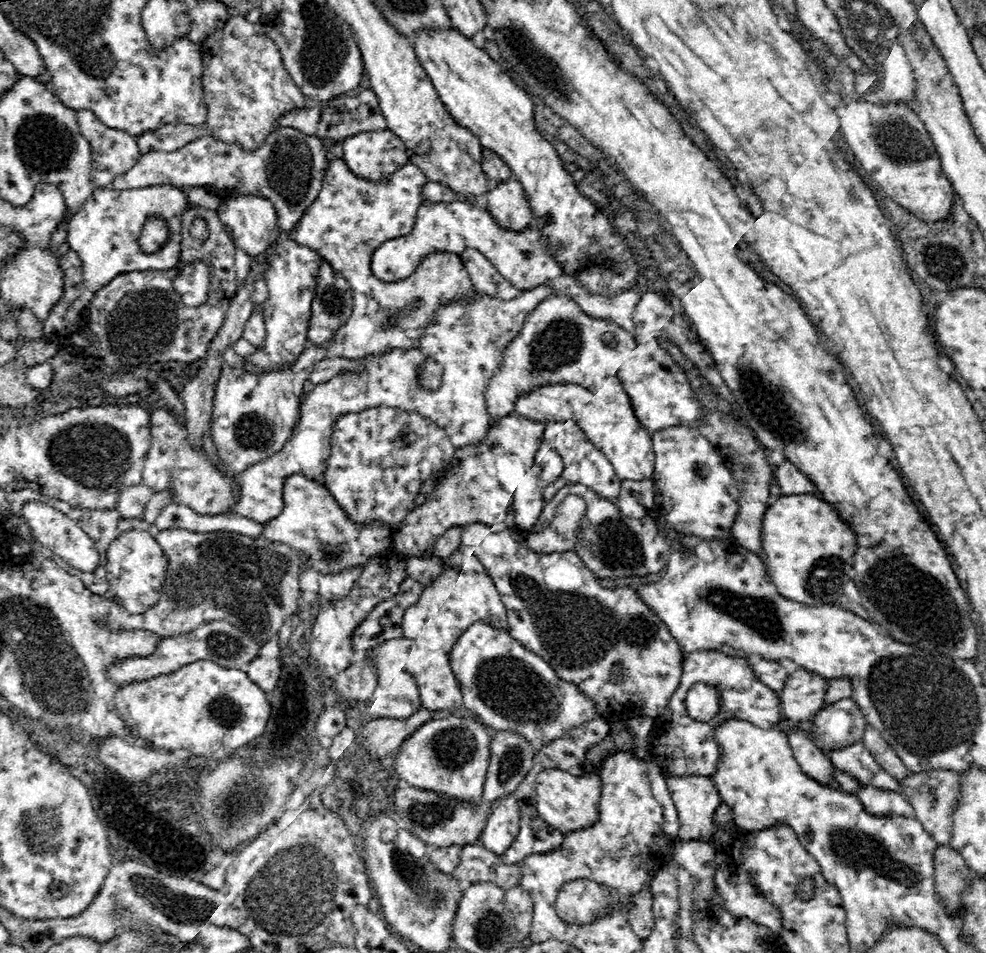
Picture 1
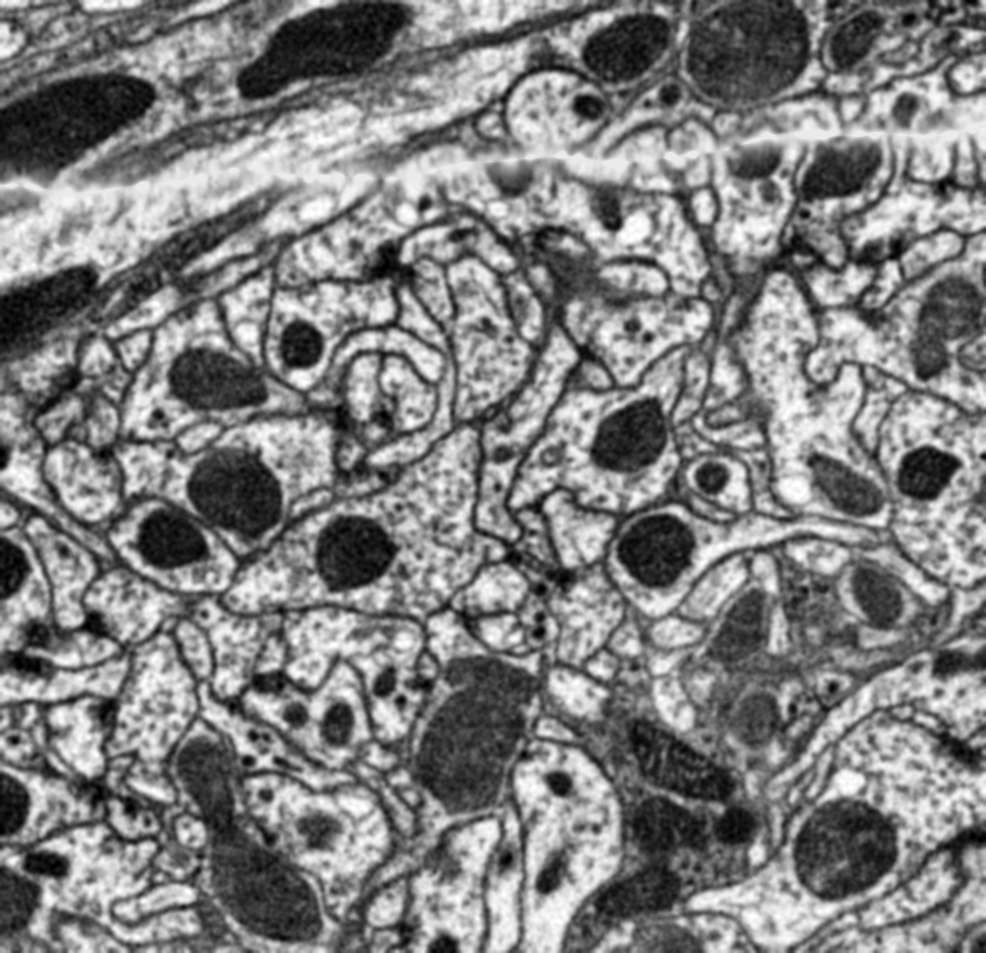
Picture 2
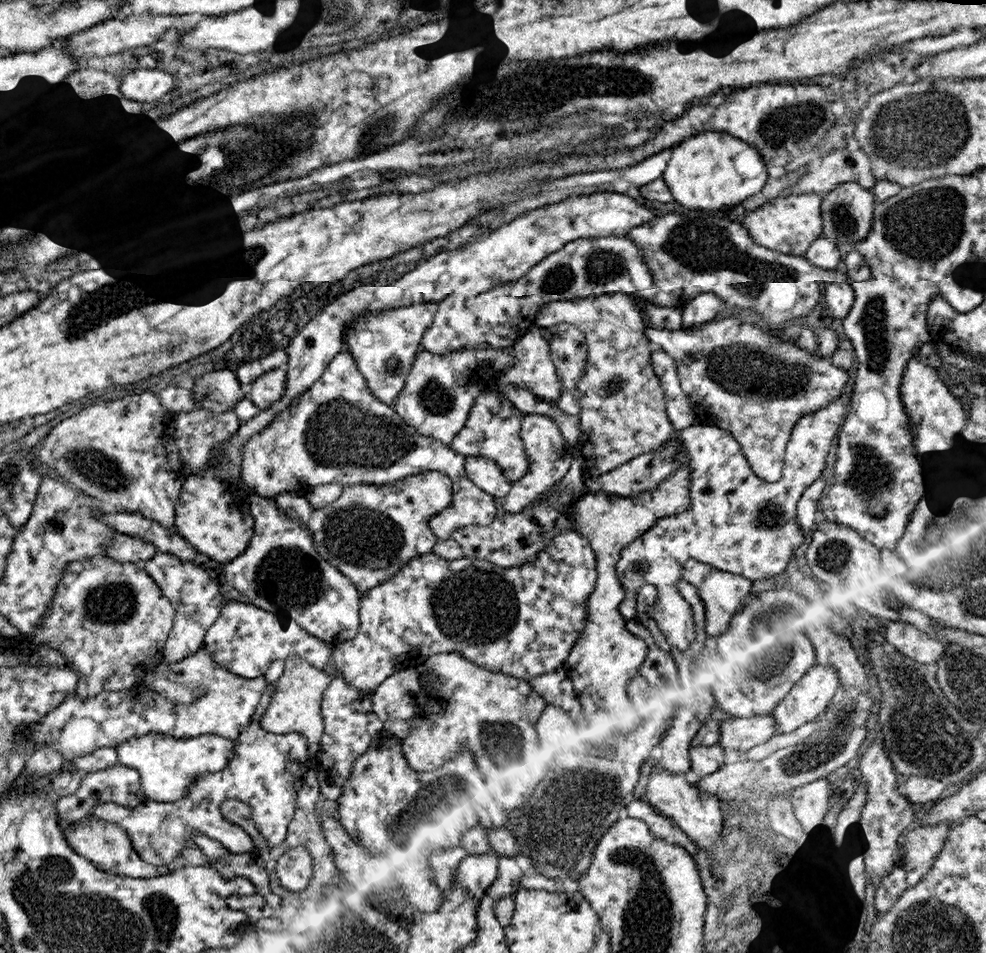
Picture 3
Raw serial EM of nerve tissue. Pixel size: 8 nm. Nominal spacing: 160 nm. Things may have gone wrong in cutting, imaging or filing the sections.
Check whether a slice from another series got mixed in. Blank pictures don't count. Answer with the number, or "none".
none

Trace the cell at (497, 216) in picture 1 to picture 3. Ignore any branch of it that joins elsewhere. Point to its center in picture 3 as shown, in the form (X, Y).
(268, 388)

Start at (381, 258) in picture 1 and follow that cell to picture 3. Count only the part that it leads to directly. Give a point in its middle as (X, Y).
(337, 432)

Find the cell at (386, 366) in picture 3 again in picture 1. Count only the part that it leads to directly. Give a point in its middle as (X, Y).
(466, 336)

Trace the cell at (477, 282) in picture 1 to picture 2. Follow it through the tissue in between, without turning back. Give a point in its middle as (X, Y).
(199, 437)

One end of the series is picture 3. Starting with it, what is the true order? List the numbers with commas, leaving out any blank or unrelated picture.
3, 2, 1

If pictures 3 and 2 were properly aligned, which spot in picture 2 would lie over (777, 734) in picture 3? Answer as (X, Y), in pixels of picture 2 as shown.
(674, 645)

